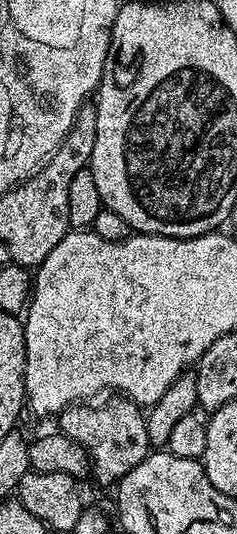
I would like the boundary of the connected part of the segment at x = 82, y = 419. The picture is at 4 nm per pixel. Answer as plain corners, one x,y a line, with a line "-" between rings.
117,399
102,409
88,409
85,403
70,405
59,415
59,431
75,443
79,443
87,451
91,466
91,477
101,485
112,486
121,480
131,467
135,467
141,460
148,457
151,446
147,439
147,423
145,413
137,402
128,399

